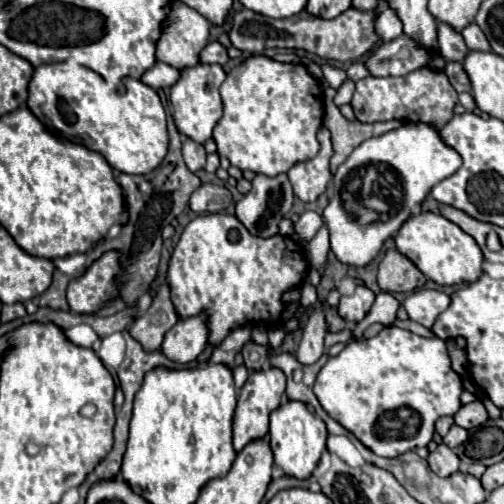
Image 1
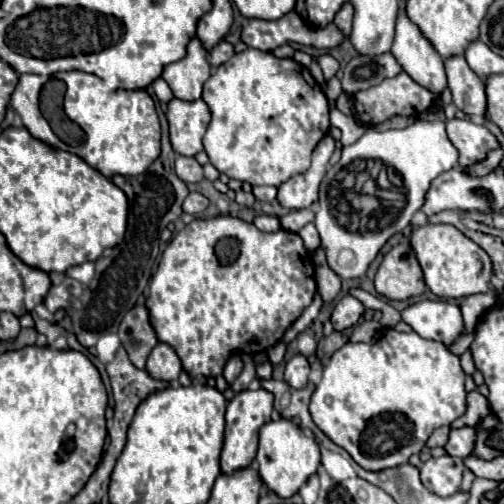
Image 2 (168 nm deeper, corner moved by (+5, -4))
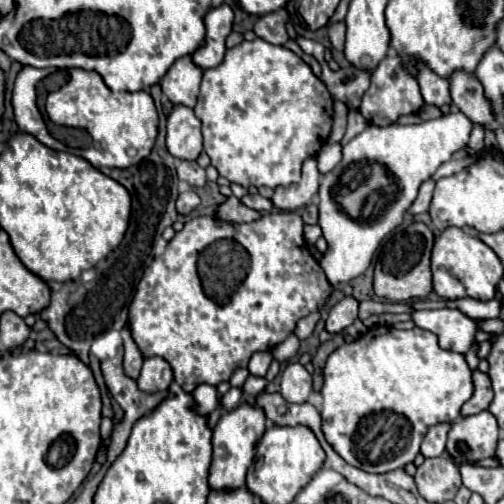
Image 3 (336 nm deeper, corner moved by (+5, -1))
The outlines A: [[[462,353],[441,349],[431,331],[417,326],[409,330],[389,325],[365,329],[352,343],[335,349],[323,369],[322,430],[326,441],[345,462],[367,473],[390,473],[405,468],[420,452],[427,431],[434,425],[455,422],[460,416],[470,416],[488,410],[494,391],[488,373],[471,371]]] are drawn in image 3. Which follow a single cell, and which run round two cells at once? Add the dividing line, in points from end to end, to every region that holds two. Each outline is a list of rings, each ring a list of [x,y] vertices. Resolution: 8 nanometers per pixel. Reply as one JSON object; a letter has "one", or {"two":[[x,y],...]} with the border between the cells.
{"A":{"two":[[472,371],[473,390],[461,406],[460,415]]}}

